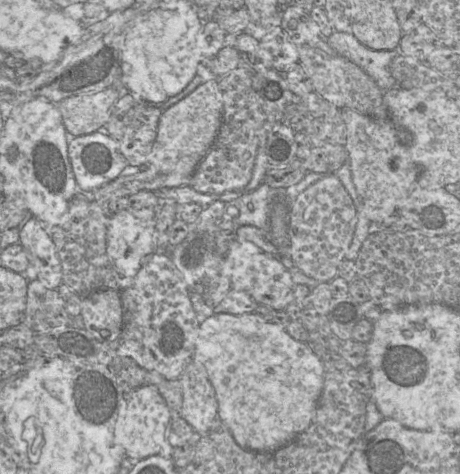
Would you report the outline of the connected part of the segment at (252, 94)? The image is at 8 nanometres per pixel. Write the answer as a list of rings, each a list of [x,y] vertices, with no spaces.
[[[237,67],[217,79],[223,98],[222,121],[214,143],[197,165],[189,182],[189,186],[203,194],[222,194],[245,187],[252,177],[257,148],[262,135],[267,135],[274,125],[269,125],[266,113],[263,111],[263,100],[253,88],[253,70]]]

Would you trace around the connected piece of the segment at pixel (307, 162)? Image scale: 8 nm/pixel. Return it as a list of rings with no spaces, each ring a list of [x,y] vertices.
[[[323,144],[313,146],[309,157],[303,160],[307,172],[334,174],[347,162],[347,151],[343,145]]]

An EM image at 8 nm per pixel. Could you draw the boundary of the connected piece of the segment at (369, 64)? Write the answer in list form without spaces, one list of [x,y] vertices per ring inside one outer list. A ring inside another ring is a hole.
[[[334,31],[327,41],[339,55],[364,70],[383,92],[397,85],[390,65],[398,50],[372,50],[347,32]]]

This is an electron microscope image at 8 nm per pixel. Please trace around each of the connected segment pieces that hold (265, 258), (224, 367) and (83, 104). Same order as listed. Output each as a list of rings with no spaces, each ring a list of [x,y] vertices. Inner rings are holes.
[[[233,237],[223,257],[223,275],[228,278],[232,289],[247,292],[258,305],[284,310],[293,301],[295,284],[287,261],[280,256],[265,253],[252,242]]]
[[[214,313],[198,325],[192,360],[204,366],[215,391],[218,418],[240,447],[253,452],[274,451],[310,425],[323,389],[324,365],[305,342],[294,340],[284,327],[256,313]]]
[[[107,88],[62,100],[58,108],[66,131],[76,137],[103,130],[118,98],[117,89]]]

